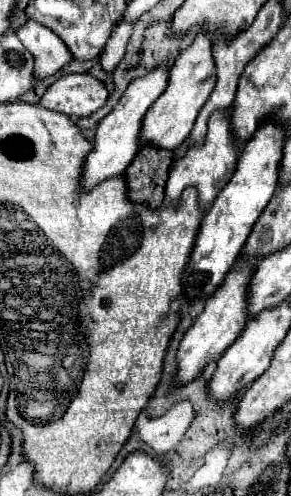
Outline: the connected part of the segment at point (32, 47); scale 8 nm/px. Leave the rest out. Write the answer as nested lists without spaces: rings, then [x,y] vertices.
[[[28,21],[16,35],[34,57],[34,81],[56,75],[72,61],[62,39],[36,21]]]

